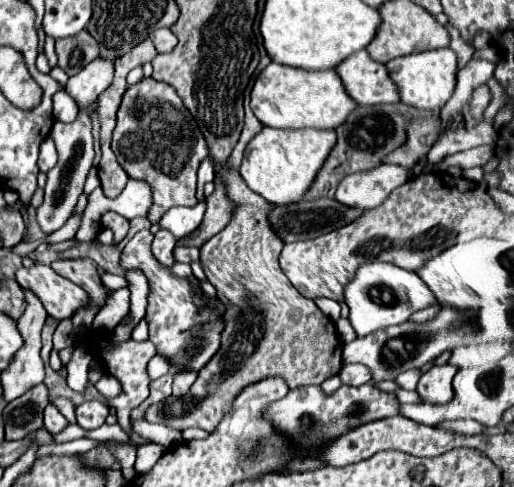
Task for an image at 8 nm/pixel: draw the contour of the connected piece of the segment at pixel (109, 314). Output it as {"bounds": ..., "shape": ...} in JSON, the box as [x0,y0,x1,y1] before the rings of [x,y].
{"bounds":[93,289,129,331],"shape":[[[119,289],[113,291],[113,295],[107,299],[105,307],[101,307],[101,311],[95,315],[93,319],[93,329],[105,329],[111,331],[119,325],[119,321],[127,315],[129,311],[129,291],[127,289]]]}

